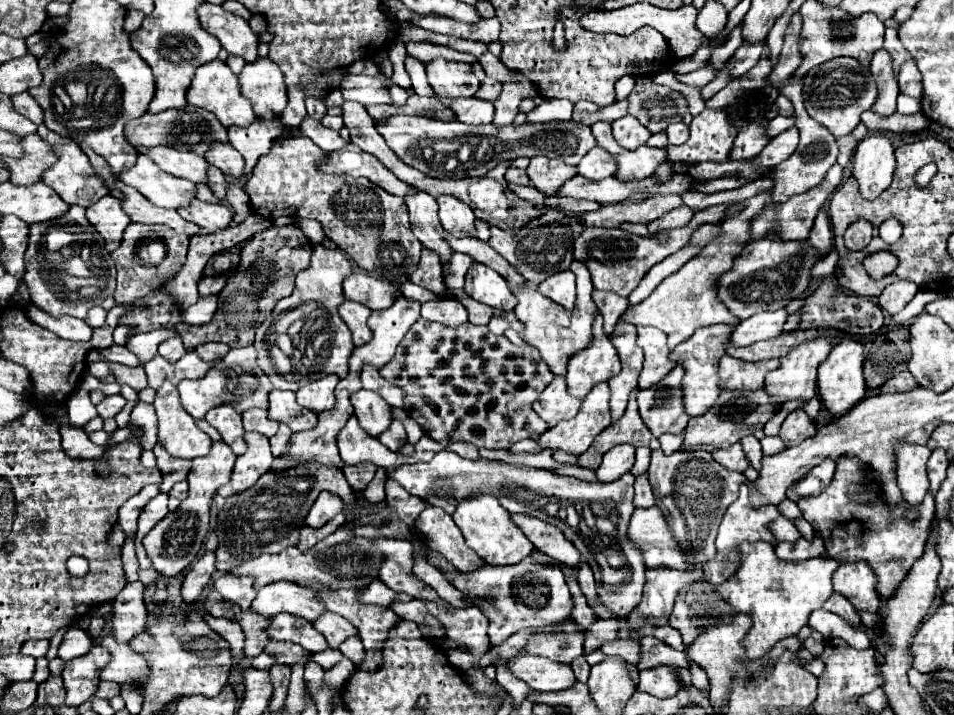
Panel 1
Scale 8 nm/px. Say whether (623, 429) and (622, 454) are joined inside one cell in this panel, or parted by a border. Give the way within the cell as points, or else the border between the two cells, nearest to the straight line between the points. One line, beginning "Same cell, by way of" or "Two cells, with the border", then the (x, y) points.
Two cells, with the border (596, 472), (601, 466), (603, 455), (613, 449), (613, 447), (627, 444), (633, 445), (636, 448)

